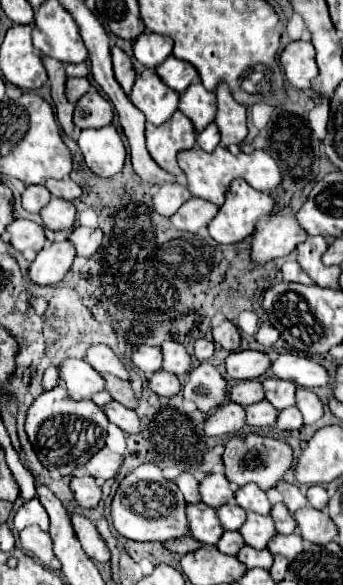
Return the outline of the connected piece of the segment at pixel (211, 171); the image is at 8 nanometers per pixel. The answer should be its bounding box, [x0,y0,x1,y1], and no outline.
[177,147,281,205]

